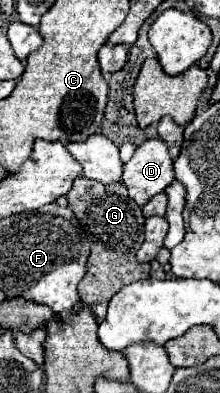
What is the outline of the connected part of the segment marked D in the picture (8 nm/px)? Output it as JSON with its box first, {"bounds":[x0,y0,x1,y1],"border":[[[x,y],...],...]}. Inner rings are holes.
{"bounds":[123,138,173,206],"border":[[[153,138],[137,146],[123,172],[123,184],[139,206],[163,192],[173,180],[173,160],[167,152],[167,144],[161,138]]]}

